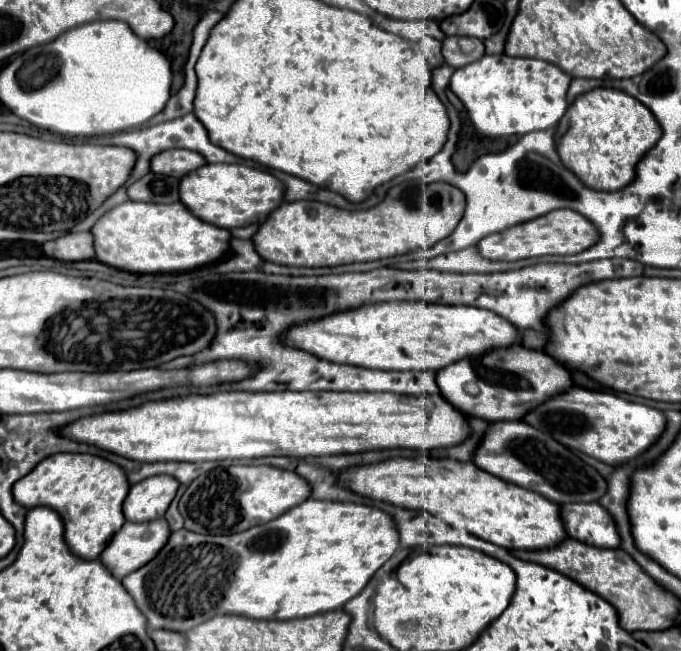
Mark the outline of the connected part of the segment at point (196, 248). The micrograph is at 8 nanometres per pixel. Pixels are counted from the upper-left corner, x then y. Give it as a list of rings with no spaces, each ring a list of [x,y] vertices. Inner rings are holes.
[[[128,200],[104,214],[90,232],[94,236],[96,260],[118,270],[140,274],[188,272],[212,264],[228,254],[232,240],[228,230],[202,222],[182,202],[148,204]]]

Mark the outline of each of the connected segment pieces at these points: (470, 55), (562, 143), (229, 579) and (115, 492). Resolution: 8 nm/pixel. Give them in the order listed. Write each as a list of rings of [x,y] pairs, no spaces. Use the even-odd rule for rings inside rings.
[[[446,38],[442,44],[446,64],[452,68],[462,68],[476,62],[484,54],[484,44],[478,38]]]
[[[614,88],[580,94],[558,124],[556,146],[562,162],[594,190],[618,190],[636,176],[640,158],[660,140],[662,128],[654,114],[636,98]]]
[[[308,498],[306,502],[294,506],[292,510],[278,516],[276,520],[270,520],[266,524],[258,524],[246,532],[238,532],[238,534],[230,534],[230,536],[210,536],[210,534],[204,536],[204,534],[196,534],[196,532],[190,532],[184,528],[178,532],[172,532],[168,544],[160,550],[160,554],[152,562],[148,562],[146,566],[142,566],[140,570],[128,574],[122,580],[122,584],[128,590],[128,594],[134,598],[136,606],[146,616],[150,628],[188,632],[190,628],[206,622],[208,618],[212,618],[216,614],[240,614],[240,616],[258,618],[258,620],[290,620],[290,618],[304,618],[304,616],[324,614],[330,610],[340,610],[350,598],[354,598],[356,594],[362,592],[362,588],[368,584],[368,580],[374,576],[374,572],[396,552],[398,546],[400,546],[400,534],[398,534],[398,528],[396,528],[390,514],[386,514],[374,506],[366,506],[366,504],[358,504],[358,502],[328,502],[328,500]]]
[[[52,454],[44,458],[30,474],[20,478],[12,492],[14,500],[26,508],[48,506],[56,510],[66,528],[66,544],[72,554],[84,560],[96,560],[112,536],[126,522],[122,502],[130,490],[128,478],[120,466],[94,454]]]

